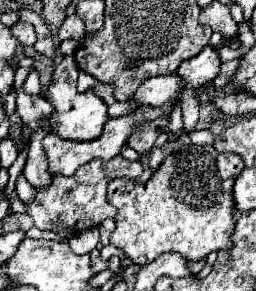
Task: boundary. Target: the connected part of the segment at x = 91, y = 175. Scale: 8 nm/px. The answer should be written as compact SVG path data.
M116 156L114 160L90 160L74 172L74 176L52 176L52 184L36 190L36 198L32 202L24 202L26 212L32 216L34 226L40 230L50 230L62 236L62 240L70 240L74 234L100 226L106 218L116 216L116 208L106 200L106 186L114 178L138 178L142 174L140 162L130 162L124 156Z

